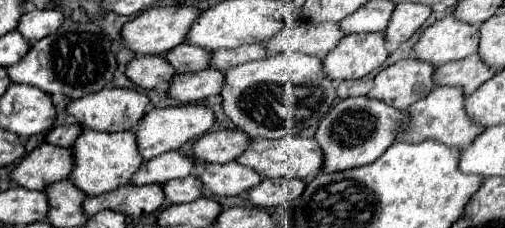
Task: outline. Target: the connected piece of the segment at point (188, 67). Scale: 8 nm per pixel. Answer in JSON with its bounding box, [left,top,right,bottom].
[165,43,209,73]

